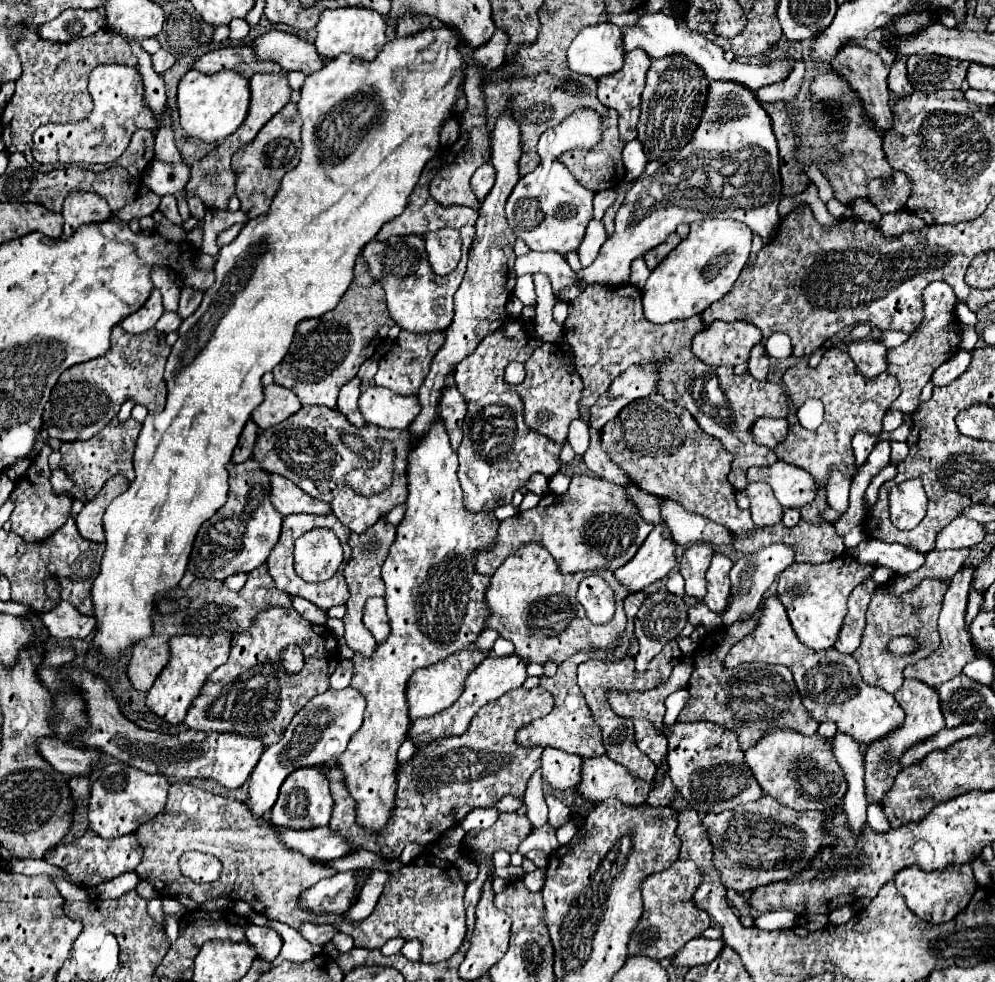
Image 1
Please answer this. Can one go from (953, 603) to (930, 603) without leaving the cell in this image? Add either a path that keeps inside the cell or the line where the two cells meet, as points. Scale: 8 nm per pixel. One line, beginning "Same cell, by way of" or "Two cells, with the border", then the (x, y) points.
Two cells, with the border (905, 679), (903, 675), (904, 668), (918, 662), (918, 660), (927, 658), (939, 648), (940, 631), (938, 630), (937, 621), (948, 584)

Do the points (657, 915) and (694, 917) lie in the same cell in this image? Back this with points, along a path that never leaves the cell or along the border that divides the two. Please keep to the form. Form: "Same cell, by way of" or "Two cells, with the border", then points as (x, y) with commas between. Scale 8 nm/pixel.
Same cell, by way of (674, 926)

